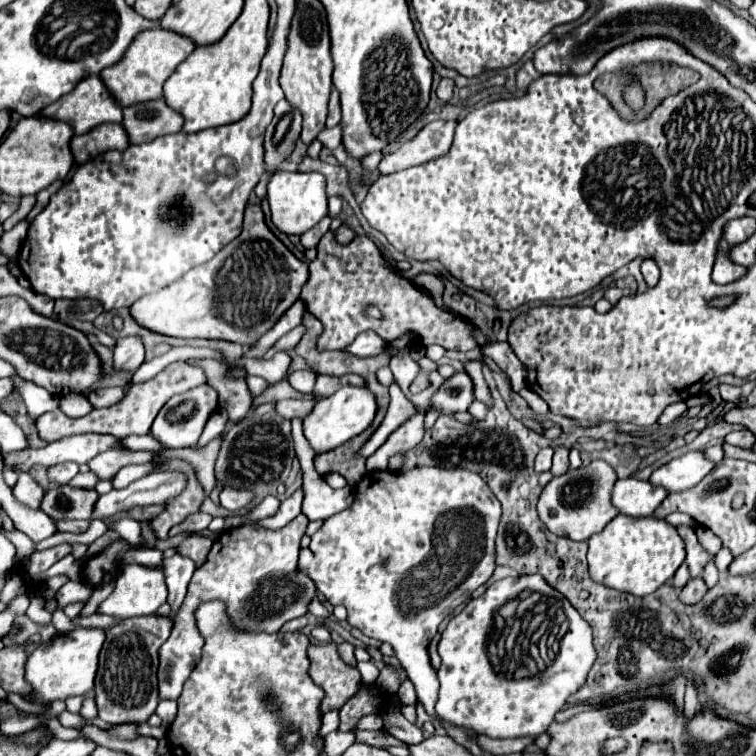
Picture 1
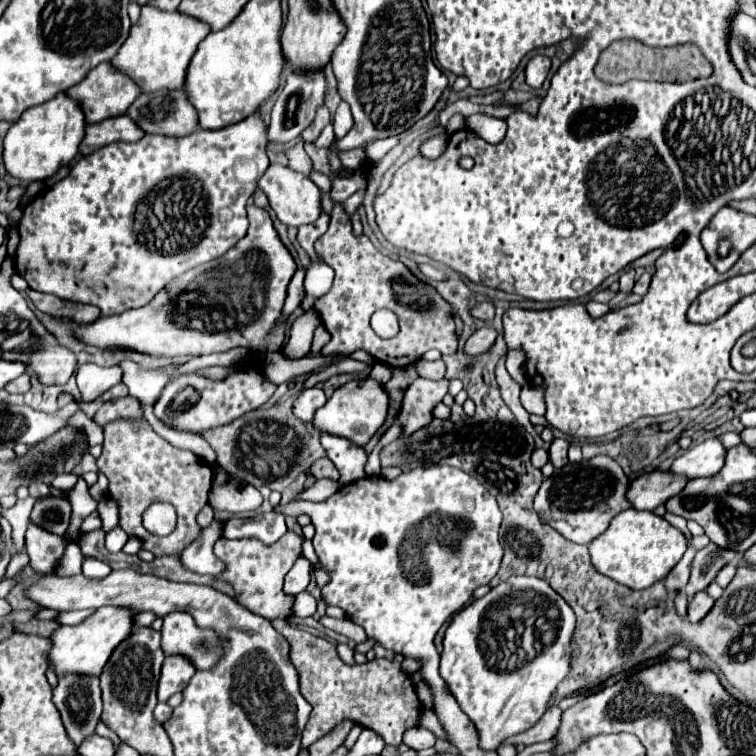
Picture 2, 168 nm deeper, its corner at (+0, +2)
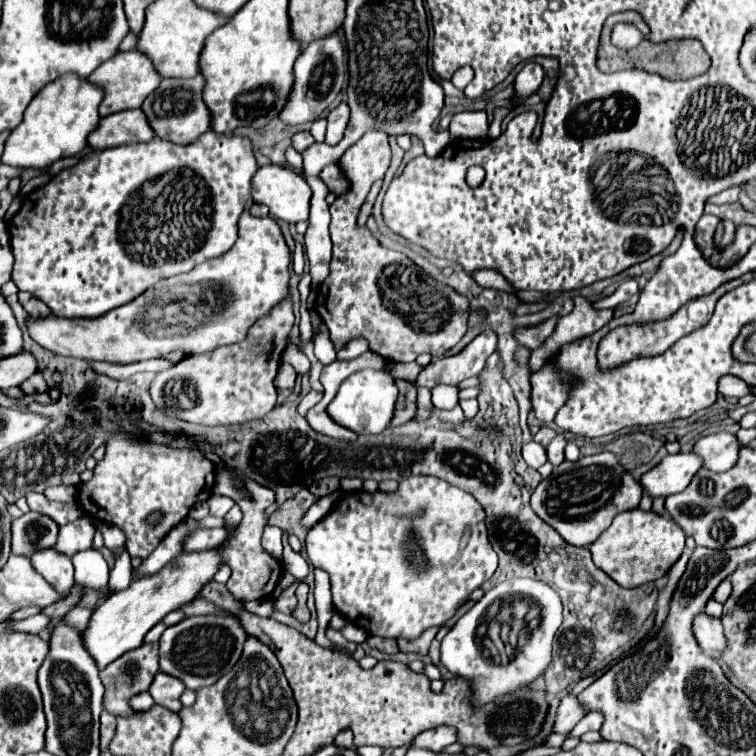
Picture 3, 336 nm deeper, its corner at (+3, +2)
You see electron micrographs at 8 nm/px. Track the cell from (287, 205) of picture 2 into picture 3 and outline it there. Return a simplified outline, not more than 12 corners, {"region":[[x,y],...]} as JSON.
{"region":[[262,165],[252,199],[288,223],[308,219],[304,177]]}

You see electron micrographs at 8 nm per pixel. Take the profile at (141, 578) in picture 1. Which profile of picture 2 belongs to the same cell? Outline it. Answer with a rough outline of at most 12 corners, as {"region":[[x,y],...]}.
{"region":[[94,609],[61,611],[55,621],[60,625],[77,625]]}

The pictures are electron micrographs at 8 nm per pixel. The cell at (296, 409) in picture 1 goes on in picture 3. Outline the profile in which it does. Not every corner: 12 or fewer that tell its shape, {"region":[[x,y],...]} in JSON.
{"region":[[310,391],[298,405],[298,413],[306,415],[320,399],[322,393]]}

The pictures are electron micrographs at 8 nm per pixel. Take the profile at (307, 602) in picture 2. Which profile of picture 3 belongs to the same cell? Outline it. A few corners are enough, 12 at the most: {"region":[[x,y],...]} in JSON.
{"region":[[274,599],[248,601],[244,607],[256,615],[272,617]]}

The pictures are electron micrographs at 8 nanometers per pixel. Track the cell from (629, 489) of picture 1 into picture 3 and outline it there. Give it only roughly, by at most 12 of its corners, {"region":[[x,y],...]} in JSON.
{"region":[[694,453],[666,455],[642,475],[650,497],[688,487],[702,461]]}

